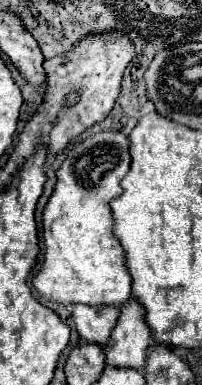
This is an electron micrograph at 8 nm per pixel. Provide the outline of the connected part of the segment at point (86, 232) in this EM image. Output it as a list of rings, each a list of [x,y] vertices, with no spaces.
[[[99,132],[67,150],[67,158],[57,172],[55,190],[43,212],[43,250],[45,258],[39,272],[33,276],[33,286],[49,302],[57,304],[87,304],[101,310],[103,306],[121,308],[131,298],[129,272],[123,264],[123,248],[117,238],[113,238],[115,218],[109,202],[123,194],[121,178],[129,170],[129,140],[121,132]]]

